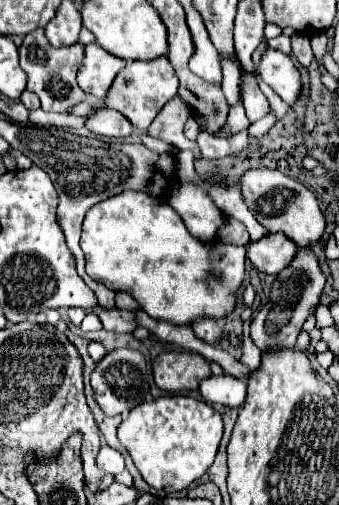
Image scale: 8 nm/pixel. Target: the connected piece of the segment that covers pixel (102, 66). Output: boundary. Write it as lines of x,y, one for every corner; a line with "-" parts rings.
98,44
84,46
84,62
78,70
78,84
86,94
106,98
116,74
126,66
126,60
112,56

